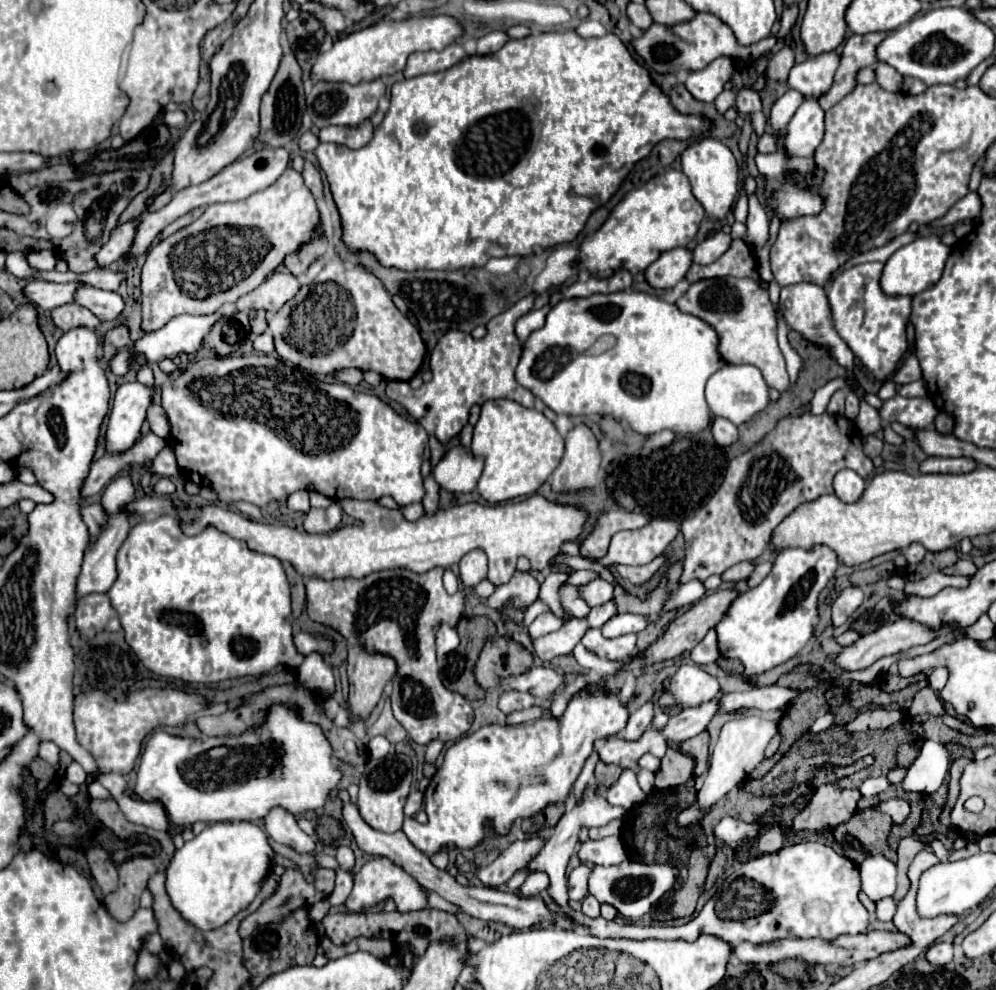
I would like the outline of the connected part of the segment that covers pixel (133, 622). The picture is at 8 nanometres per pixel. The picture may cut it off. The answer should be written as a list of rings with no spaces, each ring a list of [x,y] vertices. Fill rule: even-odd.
[[[160,515],[130,529],[116,563],[118,577],[108,597],[118,611],[126,643],[152,673],[184,683],[218,683],[262,675],[276,665],[300,667],[302,655],[292,643],[290,587],[276,557],[250,551],[244,541],[232,539],[214,527],[188,537],[182,533],[176,517]]]

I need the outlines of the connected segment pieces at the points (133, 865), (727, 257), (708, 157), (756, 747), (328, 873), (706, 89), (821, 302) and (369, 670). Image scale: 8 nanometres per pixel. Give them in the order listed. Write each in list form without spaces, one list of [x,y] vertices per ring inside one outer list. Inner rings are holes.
[[[164,835],[162,855],[154,855],[154,859],[128,859],[120,865],[118,891],[104,897],[104,905],[116,921],[128,921],[134,917],[136,909],[140,909],[140,895],[148,887],[150,877],[158,871],[164,871],[172,855],[172,839],[170,835]]]
[[[734,239],[730,249],[714,263],[710,263],[710,265],[694,263],[690,267],[686,279],[688,279],[688,283],[696,283],[700,279],[714,279],[714,277],[726,277],[726,275],[752,277],[754,281],[762,281],[758,275],[756,259],[754,259],[750,247],[740,239]]]
[[[706,137],[698,145],[692,145],[682,153],[682,171],[692,185],[694,197],[704,207],[706,217],[712,221],[724,221],[726,215],[732,211],[732,205],[736,203],[736,197],[738,197],[740,169],[732,151],[724,143],[712,137]]]
[[[754,715],[732,717],[720,731],[720,739],[718,739],[718,743],[712,751],[708,775],[704,779],[702,789],[696,795],[696,801],[678,813],[676,825],[678,827],[698,825],[702,821],[702,817],[708,813],[708,809],[712,809],[712,805],[718,799],[722,799],[730,789],[734,789],[744,779],[748,779],[750,771],[764,759],[764,749],[776,733],[778,733],[778,723],[776,721],[766,721],[766,719],[760,719],[760,717],[754,717]]]
[[[320,867],[318,871],[314,871],[314,875],[316,875],[316,881],[314,883],[306,883],[304,877],[302,877],[302,873],[298,869],[286,869],[286,873],[282,875],[278,891],[270,899],[266,899],[258,907],[258,911],[254,911],[252,915],[248,915],[240,923],[240,937],[242,939],[250,937],[252,931],[256,929],[256,925],[268,925],[272,921],[284,921],[284,917],[288,917],[288,913],[292,913],[292,909],[310,909],[314,903],[318,903],[322,899],[328,899],[330,893],[334,891],[334,871]]]
[[[718,57],[708,67],[700,69],[696,73],[690,73],[686,87],[698,101],[712,103],[722,93],[724,83],[732,77],[732,73],[734,73],[732,59],[730,57]]]
[[[794,283],[794,285],[782,287],[782,291],[780,291],[780,307],[782,307],[786,323],[794,331],[802,333],[808,341],[830,349],[832,357],[846,369],[846,373],[852,373],[854,355],[852,355],[852,351],[846,347],[846,343],[838,337],[838,333],[832,327],[828,299],[826,299],[826,293],[824,293],[824,289],[820,285],[816,285],[816,283]]]
[[[352,645],[348,651],[350,711],[352,719],[366,719],[382,697],[388,681],[396,675],[396,661],[378,651],[366,651],[364,645]]]

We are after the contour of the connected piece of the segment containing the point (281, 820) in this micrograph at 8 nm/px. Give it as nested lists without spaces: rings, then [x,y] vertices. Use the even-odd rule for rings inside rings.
[[[272,809],[266,815],[266,833],[270,839],[292,847],[298,853],[316,853],[316,839],[308,837],[300,827],[294,815],[284,809]]]

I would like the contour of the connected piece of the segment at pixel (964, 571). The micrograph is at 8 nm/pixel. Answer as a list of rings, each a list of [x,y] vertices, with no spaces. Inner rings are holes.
[[[966,557],[956,561],[956,565],[944,569],[944,573],[948,573],[948,575],[968,575],[968,577],[972,577],[976,571],[978,571],[978,567],[974,565],[974,561],[970,561]]]

